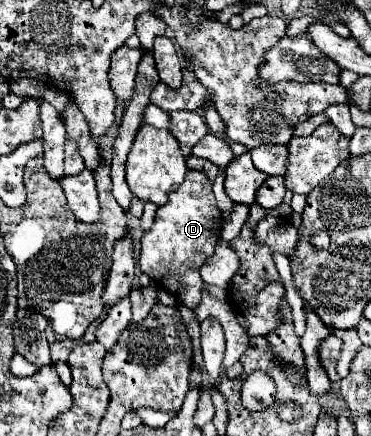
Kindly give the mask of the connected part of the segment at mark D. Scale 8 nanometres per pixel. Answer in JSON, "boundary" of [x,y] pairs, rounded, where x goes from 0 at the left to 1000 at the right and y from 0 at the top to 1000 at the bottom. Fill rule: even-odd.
{"boundary":[[[507,392],[496,420],[474,438],[464,438],[453,466],[442,475],[426,475],[410,525],[383,544],[383,626],[415,640],[420,658],[447,663],[453,672],[480,681],[501,704],[528,704],[544,667],[539,612],[571,585],[582,553],[593,553],[593,525],[598,493],[582,475],[571,415],[544,392]]]}

